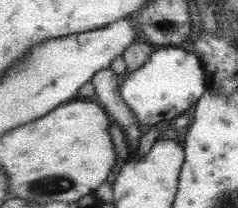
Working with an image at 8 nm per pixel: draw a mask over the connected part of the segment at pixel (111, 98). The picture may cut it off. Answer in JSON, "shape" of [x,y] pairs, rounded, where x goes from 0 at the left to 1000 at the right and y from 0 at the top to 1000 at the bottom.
{"shape":[[[458,322],[399,351],[382,399],[399,418],[408,495],[450,558],[508,606],[546,707],[567,726],[584,702],[592,630],[584,587],[567,577],[559,538],[534,519],[504,457],[513,365],[475,346]]]}

